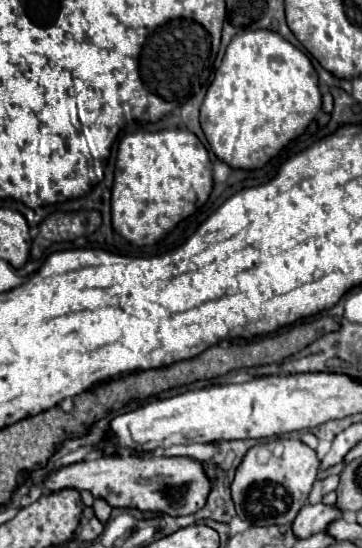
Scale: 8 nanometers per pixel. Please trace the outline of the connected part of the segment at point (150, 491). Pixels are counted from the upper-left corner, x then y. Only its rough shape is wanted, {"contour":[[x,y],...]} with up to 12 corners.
{"contour":[[99,457],[53,471],[49,491],[191,515],[209,479],[191,457]]}

